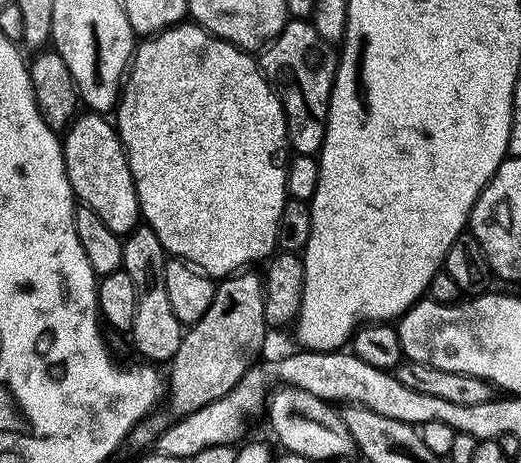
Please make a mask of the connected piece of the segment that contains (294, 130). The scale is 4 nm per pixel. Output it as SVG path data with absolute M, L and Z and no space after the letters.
M307 20L288 21L281 36L262 51L261 69L279 95L287 117L289 146L296 155L311 158L322 155L339 60L336 47L321 40L317 28Z

